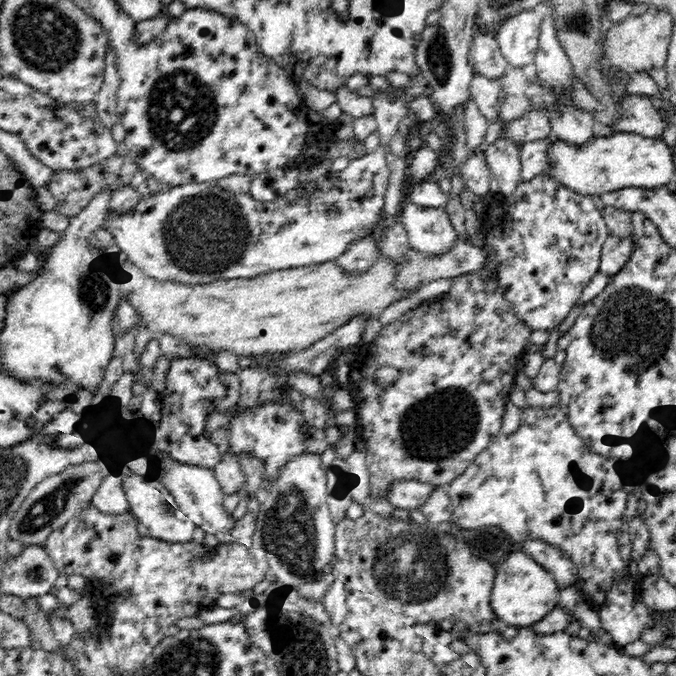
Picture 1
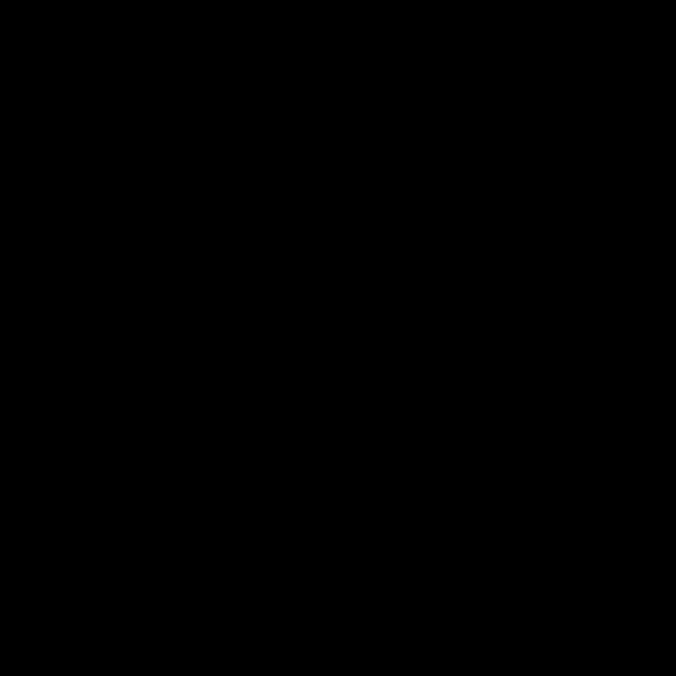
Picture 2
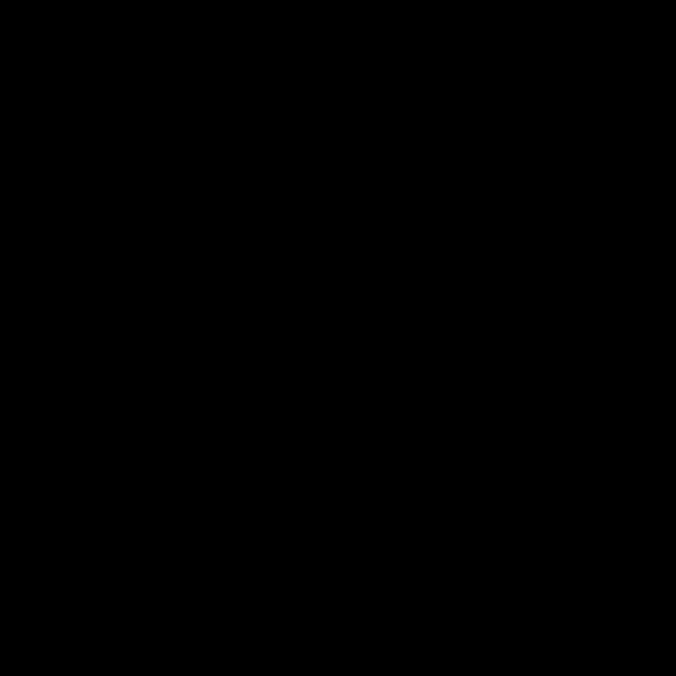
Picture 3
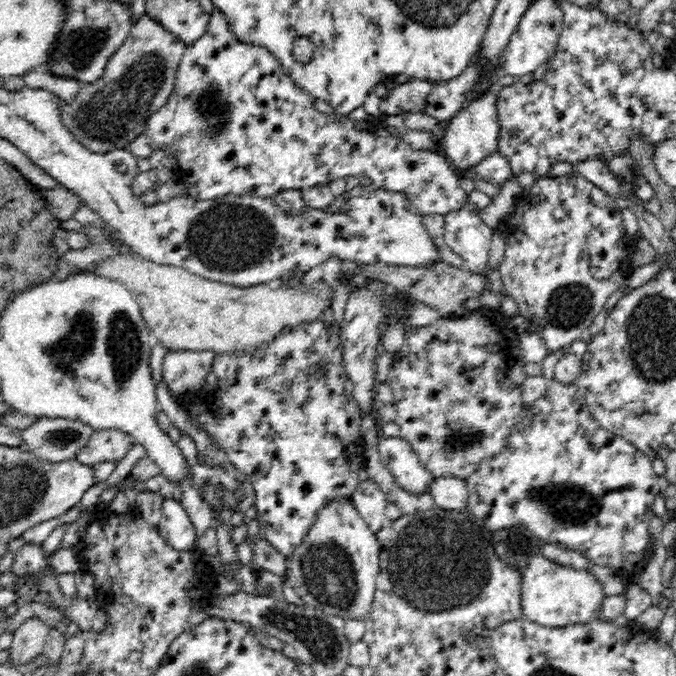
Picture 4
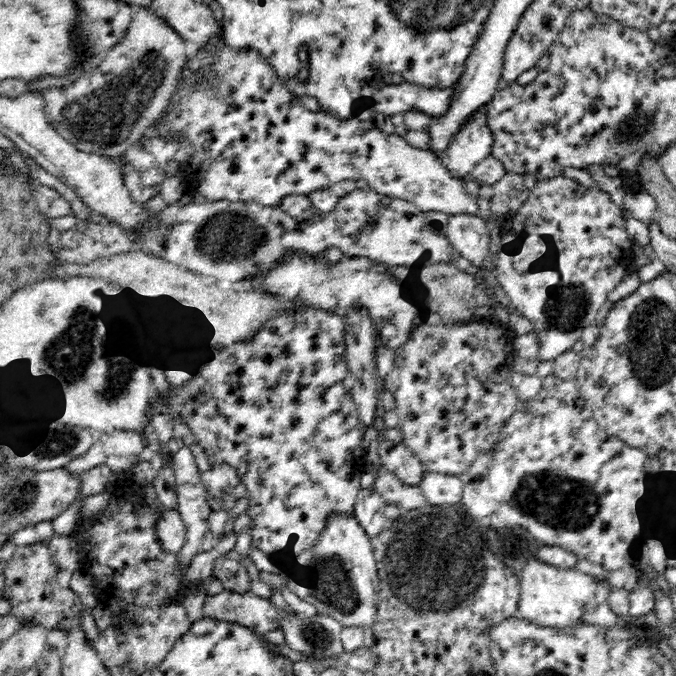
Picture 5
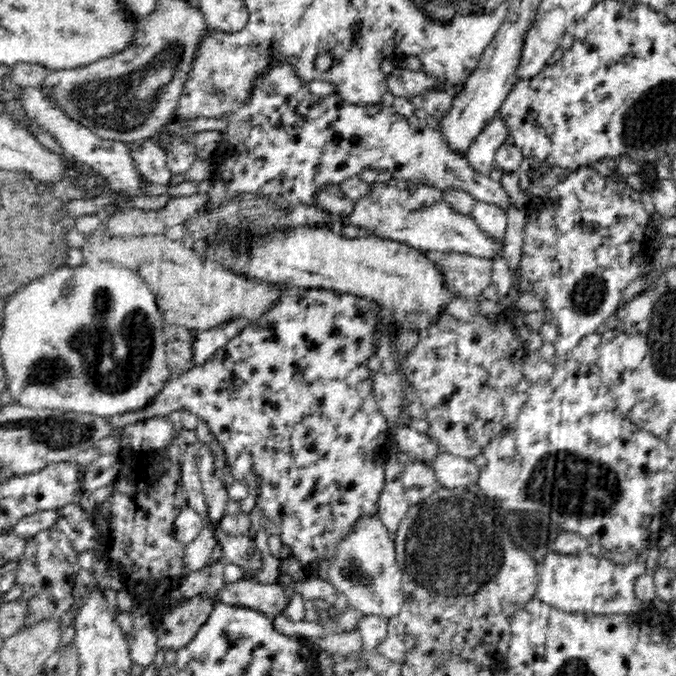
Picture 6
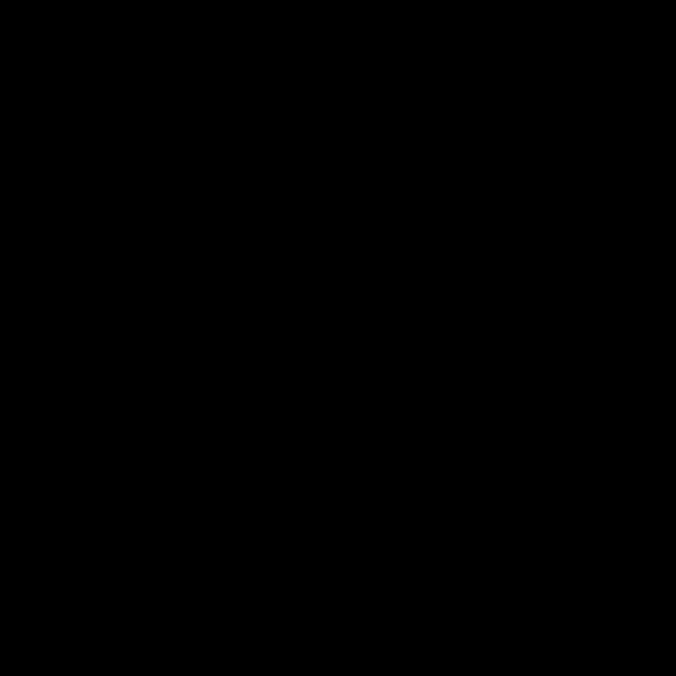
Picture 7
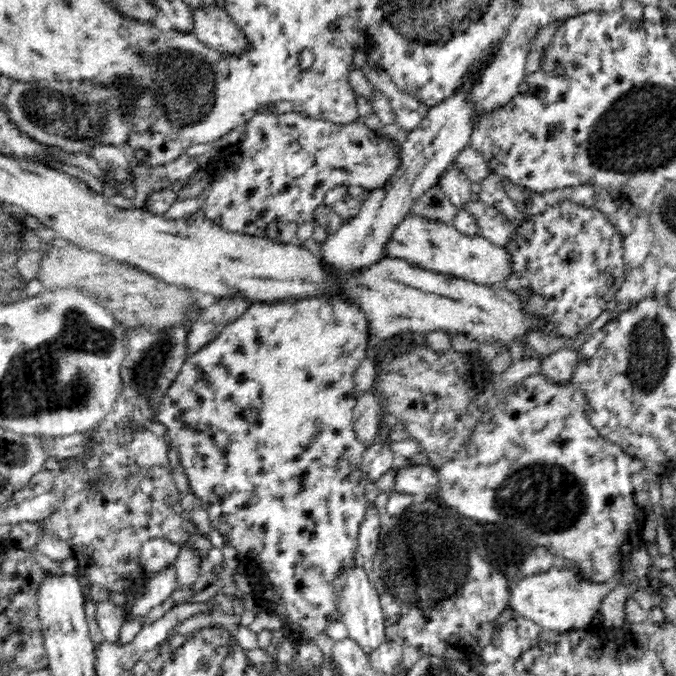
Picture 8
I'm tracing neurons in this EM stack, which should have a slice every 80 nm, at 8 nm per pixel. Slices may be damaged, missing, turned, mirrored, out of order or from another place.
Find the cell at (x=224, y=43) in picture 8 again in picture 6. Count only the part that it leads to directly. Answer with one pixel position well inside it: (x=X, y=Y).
(x=225, y=11)

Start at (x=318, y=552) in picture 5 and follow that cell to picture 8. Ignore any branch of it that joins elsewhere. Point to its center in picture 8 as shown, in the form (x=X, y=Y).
(x=359, y=607)

